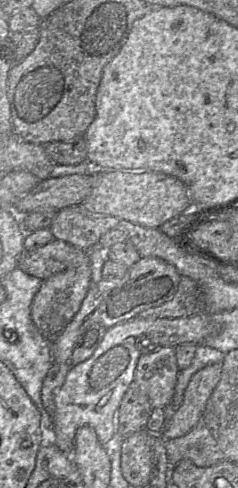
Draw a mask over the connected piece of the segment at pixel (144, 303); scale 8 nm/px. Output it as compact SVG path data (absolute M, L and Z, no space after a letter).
M141 257L126 274L118 279L102 279L92 283L80 309L62 333L53 340L53 360L56 363L70 363L72 352L83 327L98 323L110 328L131 320L144 310L160 306L169 301L176 293L181 274L177 269L158 257Z

